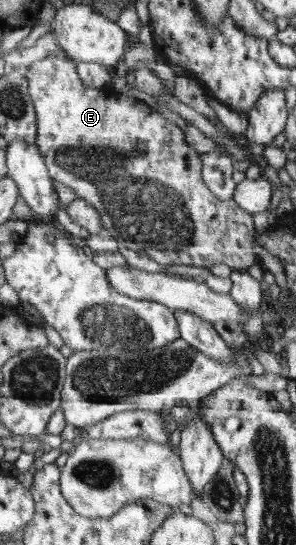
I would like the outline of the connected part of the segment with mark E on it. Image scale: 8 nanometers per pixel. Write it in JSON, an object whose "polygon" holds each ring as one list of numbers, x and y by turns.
{"polygon":[[64,50,56,54,51,53,49,57,42,61,34,62,28,72,28,91,30,91,30,97,34,101,36,115,38,115,36,143,40,153,43,154,47,161,47,167,50,170,52,179,70,187,80,200,86,201,98,209,107,235,114,237,118,241,119,247,126,247,138,252,143,251,148,257,158,262,159,266,193,265,194,267,210,268,212,265,216,265,216,263,225,263,231,269,246,270,248,267,252,267,254,263,260,263,258,261,259,257,256,255,256,251,254,251,256,249,254,247,256,231,252,214,240,208,234,203,234,200,226,202,216,198,216,195,203,178,204,163,202,163,202,153,197,153,186,143,184,140,184,129,180,129,173,122,162,117,150,104,146,105,144,101,138,98,119,95,118,92,110,93,110,91,104,91,101,88,87,86,78,73,78,63,68,59,67,55]]}

